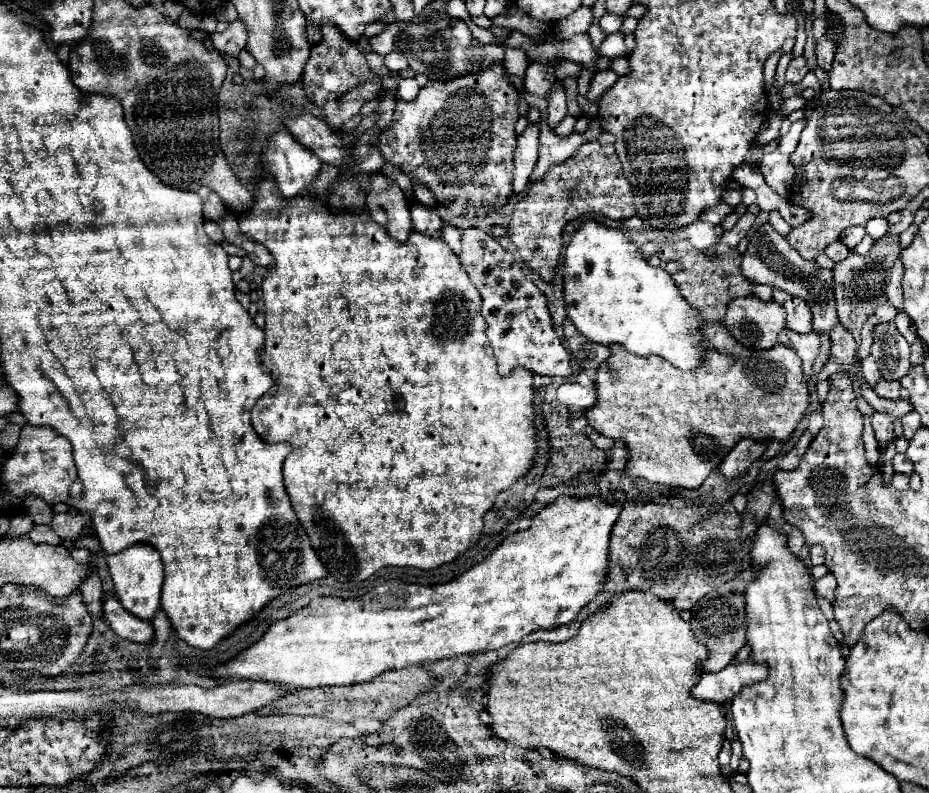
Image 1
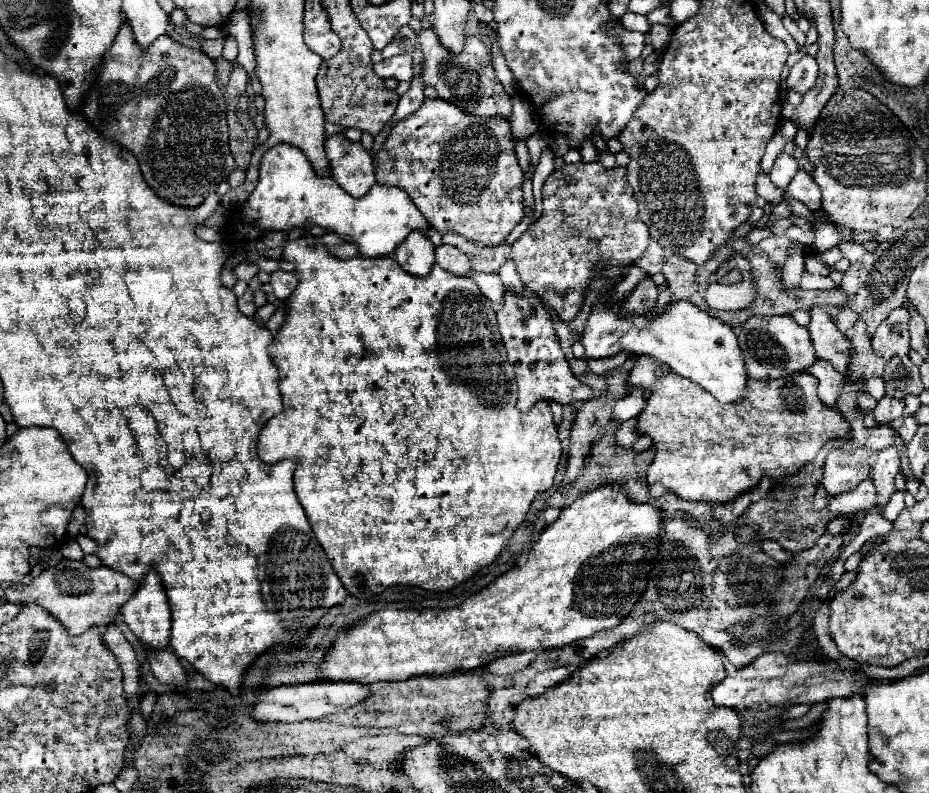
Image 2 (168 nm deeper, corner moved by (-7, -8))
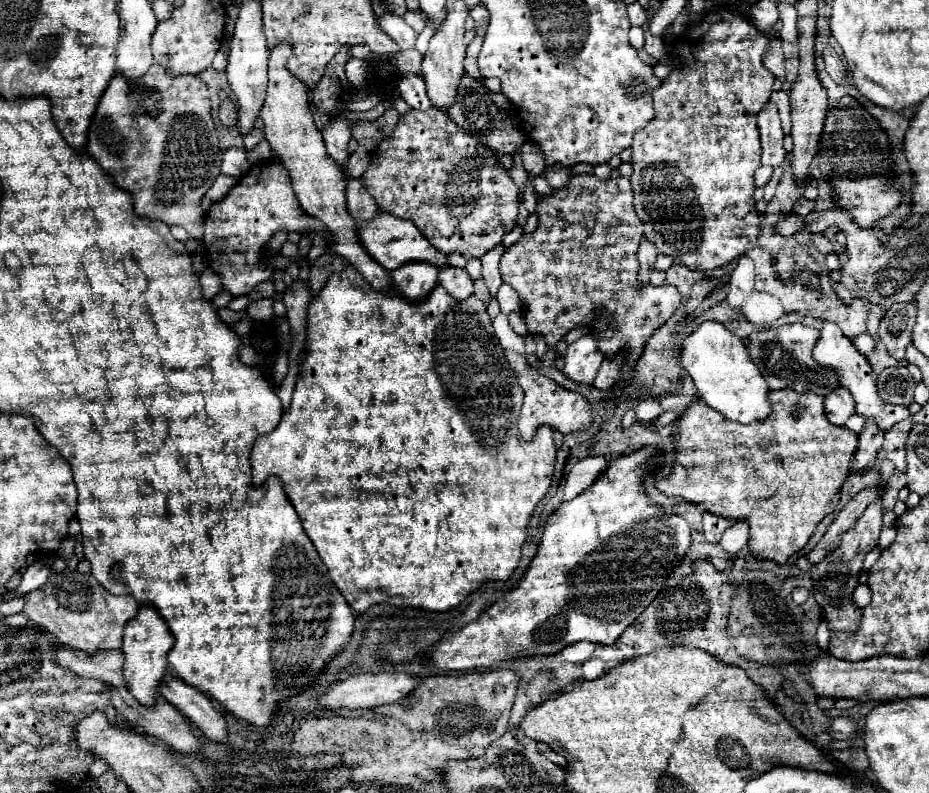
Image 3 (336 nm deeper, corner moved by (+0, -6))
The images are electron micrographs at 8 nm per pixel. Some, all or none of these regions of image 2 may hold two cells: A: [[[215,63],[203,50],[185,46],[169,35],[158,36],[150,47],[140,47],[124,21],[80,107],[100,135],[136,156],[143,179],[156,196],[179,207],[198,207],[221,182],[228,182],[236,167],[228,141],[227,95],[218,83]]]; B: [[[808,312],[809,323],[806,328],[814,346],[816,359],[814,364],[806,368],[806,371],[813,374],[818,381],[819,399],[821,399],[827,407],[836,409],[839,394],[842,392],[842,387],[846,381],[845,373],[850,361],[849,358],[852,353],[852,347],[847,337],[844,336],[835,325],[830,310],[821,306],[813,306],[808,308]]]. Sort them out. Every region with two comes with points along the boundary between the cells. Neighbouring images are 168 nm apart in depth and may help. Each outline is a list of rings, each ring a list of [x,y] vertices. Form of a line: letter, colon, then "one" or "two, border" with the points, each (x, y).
A: one
B: two, border (816, 358), (826, 359), (838, 371), (844, 374)

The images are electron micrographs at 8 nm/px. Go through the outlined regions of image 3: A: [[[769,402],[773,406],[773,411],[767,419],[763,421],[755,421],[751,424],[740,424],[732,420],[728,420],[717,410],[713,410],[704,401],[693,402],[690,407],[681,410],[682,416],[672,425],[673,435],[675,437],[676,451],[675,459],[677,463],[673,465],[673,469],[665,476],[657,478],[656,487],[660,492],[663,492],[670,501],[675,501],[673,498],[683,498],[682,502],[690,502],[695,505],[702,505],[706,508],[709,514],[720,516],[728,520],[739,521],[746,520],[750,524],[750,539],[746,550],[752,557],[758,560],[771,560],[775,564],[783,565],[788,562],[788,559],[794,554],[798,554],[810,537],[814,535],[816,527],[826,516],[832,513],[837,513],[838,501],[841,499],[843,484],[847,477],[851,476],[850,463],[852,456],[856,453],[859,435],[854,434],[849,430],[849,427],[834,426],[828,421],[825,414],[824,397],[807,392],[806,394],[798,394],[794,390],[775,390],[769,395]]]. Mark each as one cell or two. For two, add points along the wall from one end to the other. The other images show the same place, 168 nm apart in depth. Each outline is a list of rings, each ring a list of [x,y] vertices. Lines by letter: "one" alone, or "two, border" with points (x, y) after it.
A: one

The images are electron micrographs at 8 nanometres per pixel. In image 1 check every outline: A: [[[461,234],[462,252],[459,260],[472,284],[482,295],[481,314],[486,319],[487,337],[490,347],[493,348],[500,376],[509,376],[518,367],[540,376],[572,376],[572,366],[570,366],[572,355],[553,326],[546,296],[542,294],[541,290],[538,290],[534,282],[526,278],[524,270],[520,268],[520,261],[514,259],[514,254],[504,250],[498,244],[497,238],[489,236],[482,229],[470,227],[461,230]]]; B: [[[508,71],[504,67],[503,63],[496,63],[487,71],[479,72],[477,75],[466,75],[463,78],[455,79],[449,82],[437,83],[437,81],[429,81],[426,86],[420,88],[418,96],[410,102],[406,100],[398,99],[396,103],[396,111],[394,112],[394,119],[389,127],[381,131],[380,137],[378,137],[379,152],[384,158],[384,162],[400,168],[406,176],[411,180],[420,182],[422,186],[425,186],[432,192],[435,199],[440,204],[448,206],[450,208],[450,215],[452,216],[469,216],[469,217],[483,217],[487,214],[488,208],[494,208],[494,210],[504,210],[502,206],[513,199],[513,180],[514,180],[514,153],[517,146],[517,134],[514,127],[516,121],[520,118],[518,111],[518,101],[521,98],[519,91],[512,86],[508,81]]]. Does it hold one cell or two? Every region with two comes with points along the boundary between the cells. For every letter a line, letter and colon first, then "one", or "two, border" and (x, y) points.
A: one
B: one

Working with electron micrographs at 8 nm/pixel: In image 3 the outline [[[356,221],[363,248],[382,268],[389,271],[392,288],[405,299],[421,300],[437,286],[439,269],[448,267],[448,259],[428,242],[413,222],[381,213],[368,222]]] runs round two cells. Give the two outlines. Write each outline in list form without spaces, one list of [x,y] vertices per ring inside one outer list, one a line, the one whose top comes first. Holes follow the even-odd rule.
[[[385,213],[378,214],[368,222],[355,221],[361,245],[386,271],[396,270],[397,267],[409,262],[425,262],[438,269],[449,265],[446,255],[436,250],[413,222]]]
[[[409,262],[389,271],[392,288],[405,299],[421,300],[437,286],[439,269],[425,262]]]

